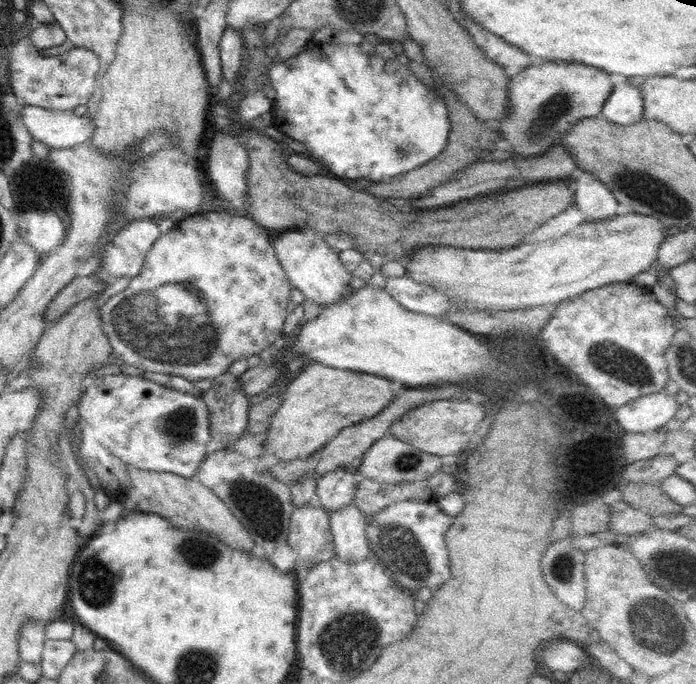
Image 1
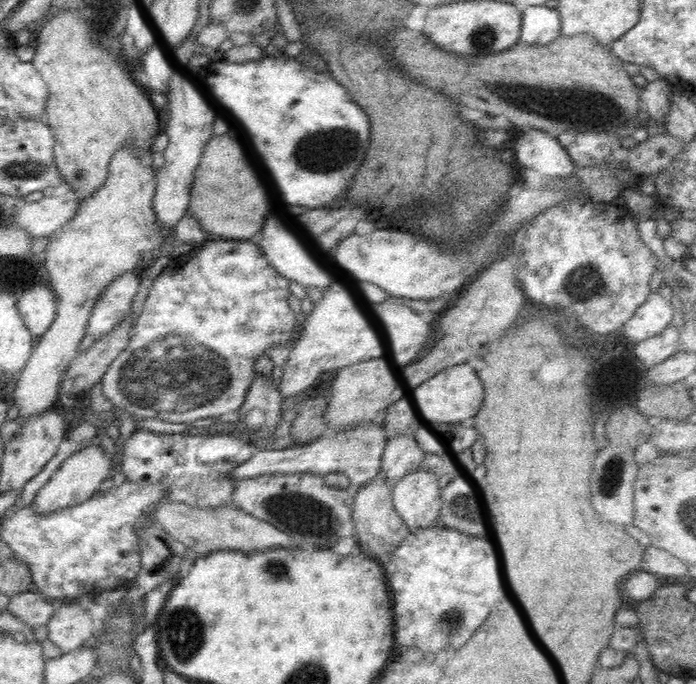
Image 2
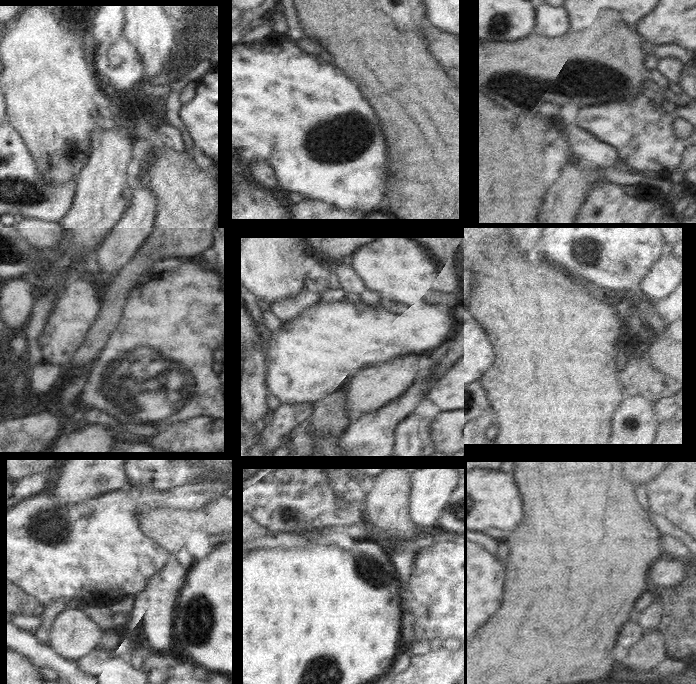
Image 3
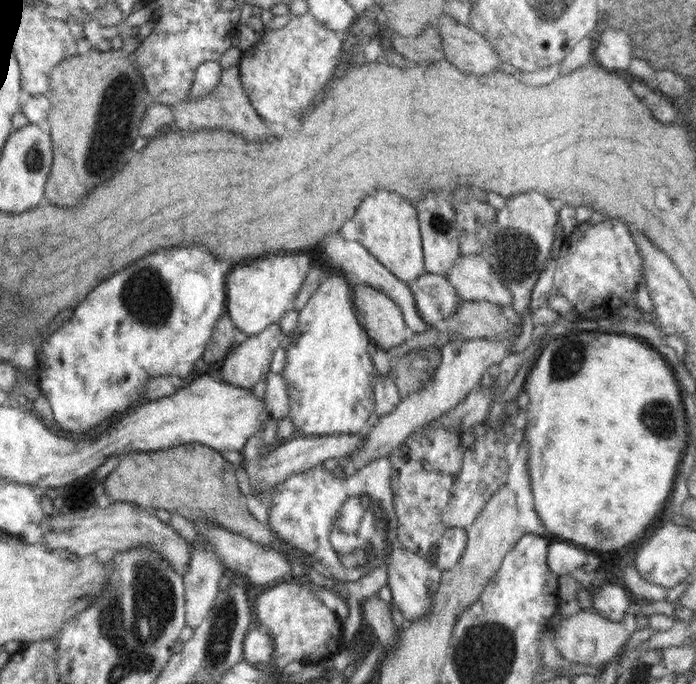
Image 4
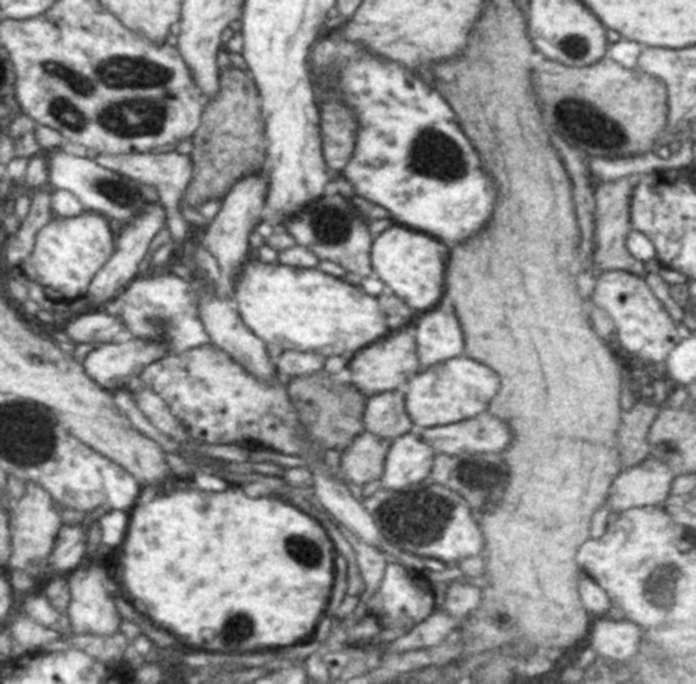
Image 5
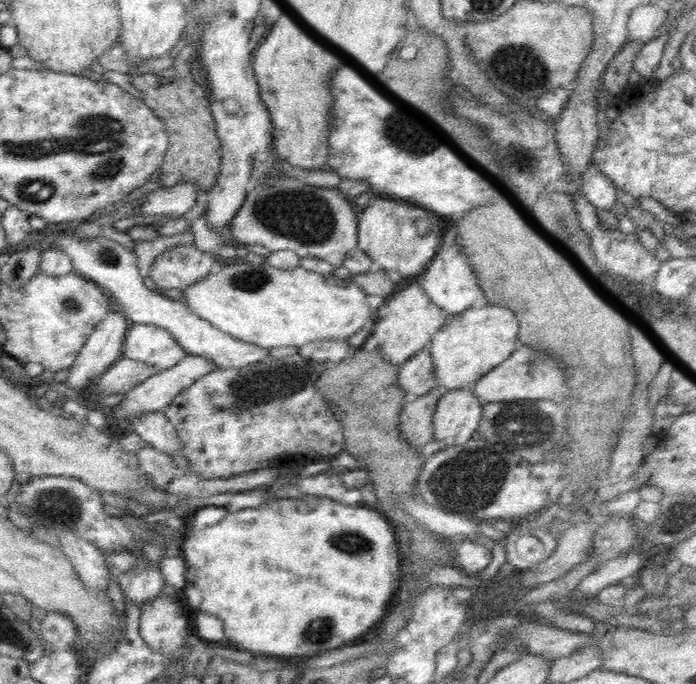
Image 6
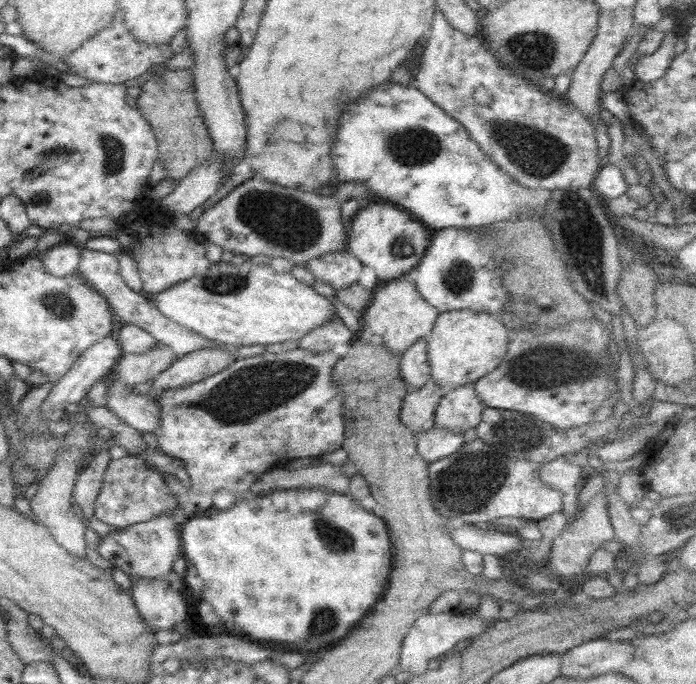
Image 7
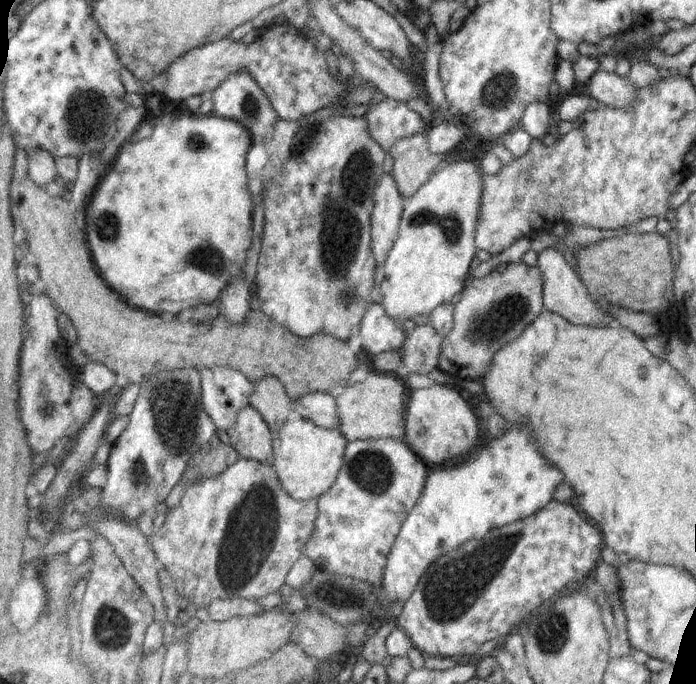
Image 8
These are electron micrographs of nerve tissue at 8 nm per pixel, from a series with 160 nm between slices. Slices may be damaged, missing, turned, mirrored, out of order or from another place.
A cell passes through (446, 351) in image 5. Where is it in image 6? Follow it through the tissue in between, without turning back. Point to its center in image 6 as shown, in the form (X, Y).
(448, 281)

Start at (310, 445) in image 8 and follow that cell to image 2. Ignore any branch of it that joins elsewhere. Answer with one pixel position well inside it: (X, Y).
(453, 396)

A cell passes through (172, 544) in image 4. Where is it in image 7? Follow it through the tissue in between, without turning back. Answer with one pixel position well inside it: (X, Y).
(150, 0)

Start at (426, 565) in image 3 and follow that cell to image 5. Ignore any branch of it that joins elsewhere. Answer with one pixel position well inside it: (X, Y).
(403, 599)

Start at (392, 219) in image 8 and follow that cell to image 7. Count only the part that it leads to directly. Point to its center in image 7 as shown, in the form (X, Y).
(194, 367)

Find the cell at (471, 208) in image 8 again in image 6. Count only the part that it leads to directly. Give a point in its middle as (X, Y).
(273, 309)

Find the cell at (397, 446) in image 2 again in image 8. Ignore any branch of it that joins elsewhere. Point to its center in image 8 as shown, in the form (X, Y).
(320, 407)

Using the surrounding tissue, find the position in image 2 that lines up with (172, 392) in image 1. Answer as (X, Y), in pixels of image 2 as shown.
(201, 437)

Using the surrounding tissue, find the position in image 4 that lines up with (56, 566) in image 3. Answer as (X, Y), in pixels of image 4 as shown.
(524, 655)

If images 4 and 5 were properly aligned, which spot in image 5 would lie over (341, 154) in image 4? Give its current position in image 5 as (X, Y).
(535, 360)

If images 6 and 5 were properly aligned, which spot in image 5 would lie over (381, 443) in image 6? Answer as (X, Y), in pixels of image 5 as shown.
(347, 453)

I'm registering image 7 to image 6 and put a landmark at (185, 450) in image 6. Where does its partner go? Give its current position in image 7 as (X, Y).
(183, 452)

